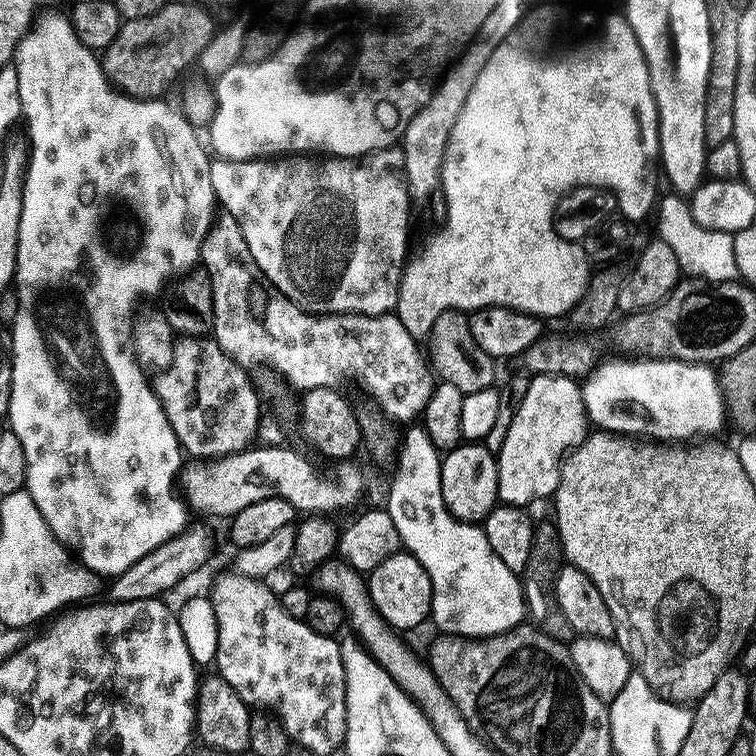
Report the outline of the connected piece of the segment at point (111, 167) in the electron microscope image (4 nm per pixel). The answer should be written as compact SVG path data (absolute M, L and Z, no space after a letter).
M48 12L38 20L21 37L14 57L20 107L23 119L28 119L28 138L32 144L30 143L28 170L24 173L24 205L16 247L14 284L18 294L18 314L10 324L12 396L8 400L6 419L12 423L9 424L11 432L18 434L18 439L22 441L22 450L26 450L26 491L34 498L52 533L65 548L75 553L79 563L85 568L101 577L115 578L167 540L174 539L189 523L189 509L174 487L182 468L182 449L153 385L144 381L145 369L132 353L130 315L134 310L132 303L140 294L152 296L157 291L157 295L165 287L166 281L173 275L172 268L187 270L199 261L200 243L214 219L214 197L208 173L210 156L207 151L204 153L200 149L200 140L196 137L197 129L189 123L183 111L176 109L175 112L170 105L164 104L163 99L133 100L131 96L113 90L108 79L104 77L104 69L97 53L80 42L72 30L71 19L65 13L63 16L60 12Z

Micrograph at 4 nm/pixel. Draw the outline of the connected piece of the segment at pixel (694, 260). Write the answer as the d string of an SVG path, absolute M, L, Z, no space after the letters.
M671 194L672 196L661 195L658 200L658 207L654 212L654 220L656 216L656 232L655 235L662 242L666 242L666 246L670 246L670 250L674 250L674 258L678 258L678 266L680 267L681 273L685 277L695 278L697 280L702 280L705 282L719 282L722 280L736 280L738 273L736 271L736 259L734 258L734 242L732 241L733 233L731 232L722 232L720 230L706 230L704 226L698 226L692 218L692 207L689 204L689 201L685 199L683 195L680 194Z

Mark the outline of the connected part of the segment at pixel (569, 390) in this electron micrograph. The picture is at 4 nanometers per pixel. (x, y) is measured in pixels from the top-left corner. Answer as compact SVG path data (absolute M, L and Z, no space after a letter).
M533 375L498 453L499 499L508 506L528 506L531 500L551 497L560 485L561 464L589 435L590 419L581 385L570 376Z

